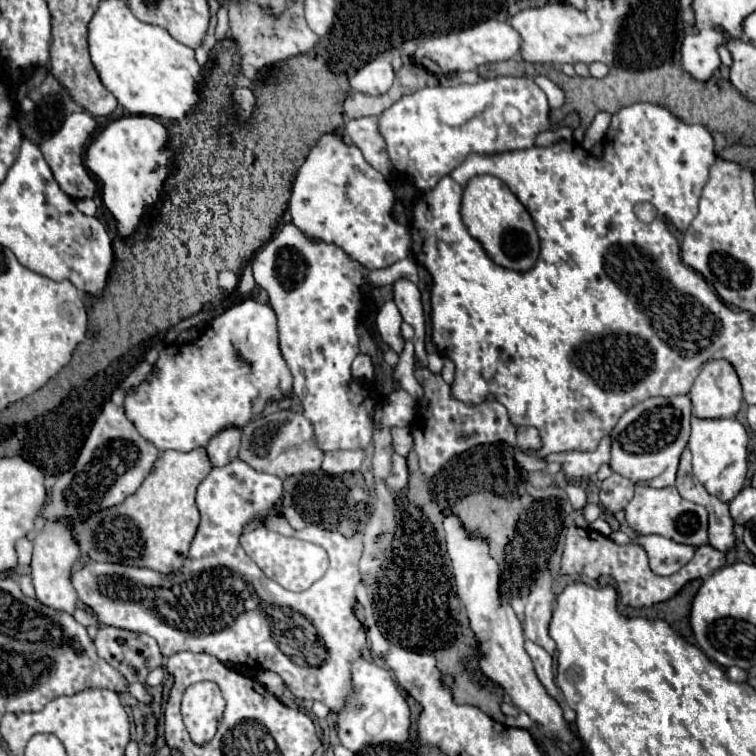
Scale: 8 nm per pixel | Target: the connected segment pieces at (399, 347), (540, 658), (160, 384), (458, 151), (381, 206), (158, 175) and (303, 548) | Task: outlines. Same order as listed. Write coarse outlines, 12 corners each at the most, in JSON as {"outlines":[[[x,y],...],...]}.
{"outlines":[[[395,303],[379,307],[375,325],[381,339],[403,351],[403,319]],[[533,641],[525,651],[533,659],[535,673],[545,689],[565,707],[553,681],[551,655]],[[247,299],[167,345],[125,397],[159,451],[207,447],[291,393]],[[529,77],[403,95],[377,125],[429,191],[473,153],[533,147]],[[323,135],[287,209],[307,239],[367,269],[411,255],[393,191]],[[125,115],[85,165],[123,237],[153,207],[171,153],[165,127]],[[263,525],[243,533],[245,553],[291,591],[325,575],[319,545]]]}

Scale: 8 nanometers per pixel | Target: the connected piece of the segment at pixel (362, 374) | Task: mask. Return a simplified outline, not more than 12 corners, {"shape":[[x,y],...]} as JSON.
{"shape":[[359,353],[353,361],[355,379],[373,377],[373,361]]}

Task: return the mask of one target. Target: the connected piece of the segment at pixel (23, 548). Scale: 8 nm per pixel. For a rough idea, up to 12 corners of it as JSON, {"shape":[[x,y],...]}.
{"shape":[[29,539],[17,541],[19,565],[31,563],[33,543]]}

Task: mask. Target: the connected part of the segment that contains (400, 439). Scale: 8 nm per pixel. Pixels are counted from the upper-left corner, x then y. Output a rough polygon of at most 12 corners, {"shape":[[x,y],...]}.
{"shape":[[393,429],[393,445],[401,457],[413,447],[409,429]]}

